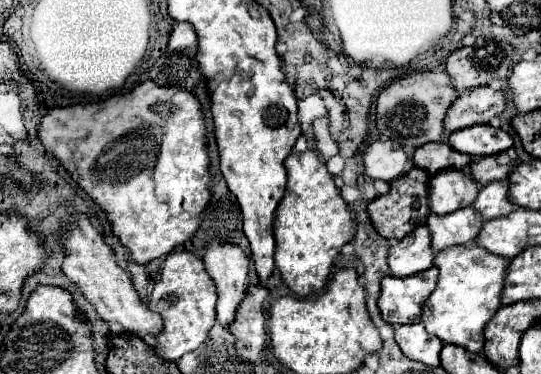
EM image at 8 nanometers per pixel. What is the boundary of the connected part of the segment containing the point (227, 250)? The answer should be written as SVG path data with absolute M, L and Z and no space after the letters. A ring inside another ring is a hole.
M211 240L205 244L203 262L219 294L217 320L227 328L233 322L235 310L247 290L249 260L239 246Z

